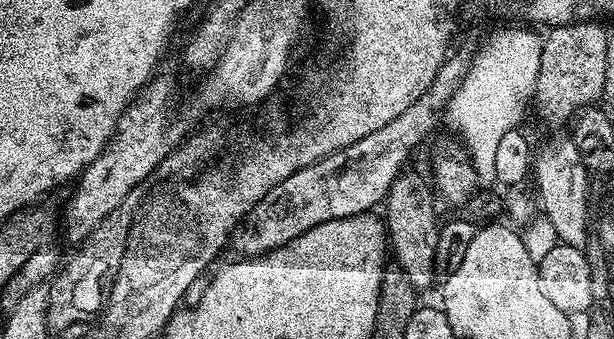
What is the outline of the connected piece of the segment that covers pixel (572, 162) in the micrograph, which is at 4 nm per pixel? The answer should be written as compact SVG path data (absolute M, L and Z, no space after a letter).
M572 139L557 140L550 148L543 149L541 153L538 151L531 165L531 176L537 179L535 196L540 211L555 228L558 241L584 249L589 240L591 173L583 166L583 158L579 158L579 150L575 150Z

